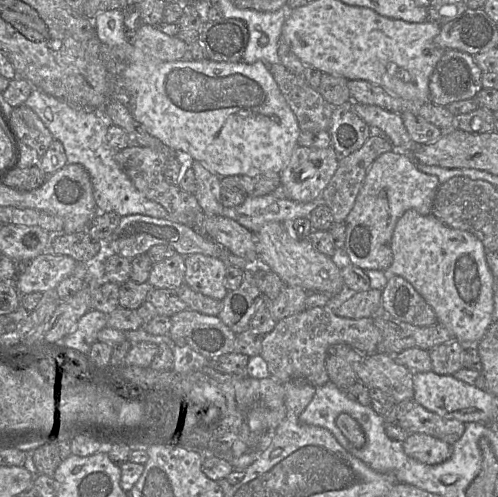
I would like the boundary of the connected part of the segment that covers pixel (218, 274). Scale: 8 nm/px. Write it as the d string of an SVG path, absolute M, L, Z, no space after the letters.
M193 253L184 256L184 283L210 298L220 300L226 296L225 287L227 262L223 257Z

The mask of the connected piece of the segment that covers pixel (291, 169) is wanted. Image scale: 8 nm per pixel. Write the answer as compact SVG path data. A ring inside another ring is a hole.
M298 145L280 172L287 198L308 203L321 197L338 167L339 155L332 146L313 148Z

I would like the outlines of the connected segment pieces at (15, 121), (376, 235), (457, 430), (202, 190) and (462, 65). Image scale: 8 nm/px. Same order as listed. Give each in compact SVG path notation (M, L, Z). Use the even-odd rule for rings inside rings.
M23 104L12 108L9 119L21 143L34 149L40 157L43 156L54 137L39 116Z
M391 150L378 156L369 167L354 205L345 219L346 238L344 248L341 251L343 259L363 270L385 271L393 261L391 239L398 219L409 209L413 209L424 216L432 214L439 185L437 176L420 171L411 155Z
M414 399L396 403L386 415L385 422L395 424L412 433L424 433L450 445L456 443L465 431L465 423L447 419L431 412Z
M185 158L194 170L196 191L194 195L203 212L222 215L220 177L200 161Z
M447 49L437 63L429 81L430 101L439 106L474 98L482 87L482 70L468 53Z

